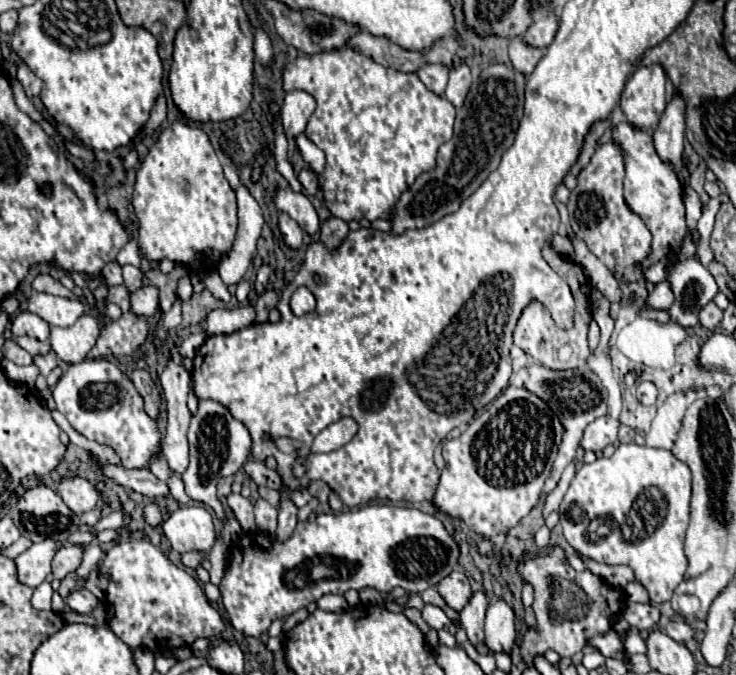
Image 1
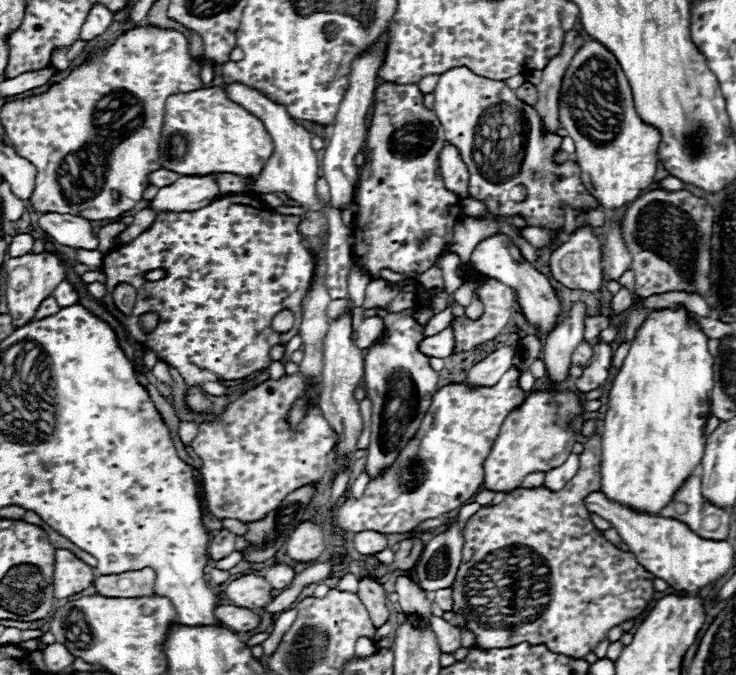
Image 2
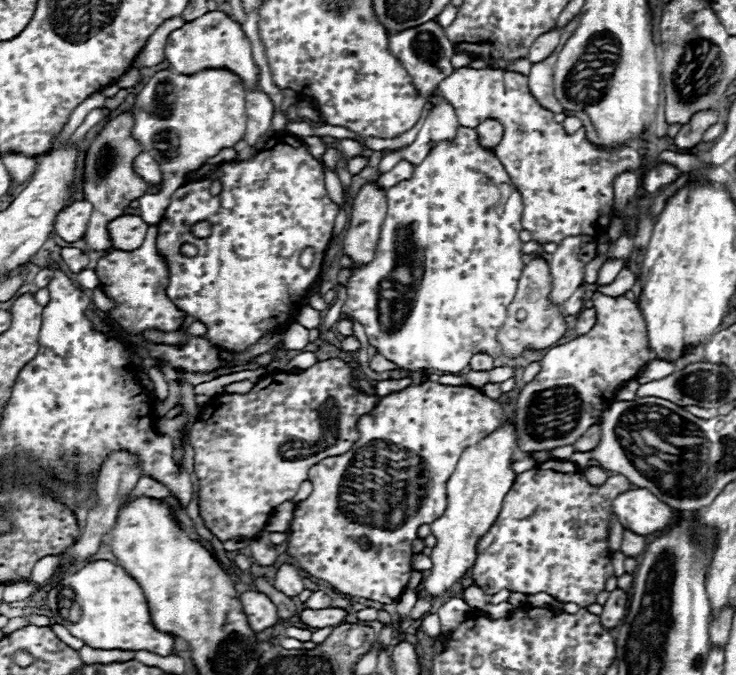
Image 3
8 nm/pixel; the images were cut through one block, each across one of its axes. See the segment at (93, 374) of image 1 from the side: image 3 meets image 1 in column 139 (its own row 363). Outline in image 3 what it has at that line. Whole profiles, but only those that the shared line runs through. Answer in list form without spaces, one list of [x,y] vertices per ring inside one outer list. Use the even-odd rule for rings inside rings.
[[[460,126],[454,142],[442,142],[438,148],[434,148],[430,152],[430,156],[420,166],[414,168],[412,178],[402,180],[396,186],[392,186],[386,192],[386,196],[388,196],[388,212],[386,212],[384,224],[380,228],[380,242],[376,246],[376,258],[368,266],[352,270],[350,282],[346,286],[348,288],[348,300],[344,304],[344,312],[350,314],[354,320],[358,320],[364,326],[366,336],[368,336],[368,344],[374,346],[386,360],[396,364],[400,370],[408,370],[408,372],[412,372],[412,370],[440,370],[440,372],[458,374],[468,366],[470,358],[478,352],[490,354],[492,358],[498,358],[502,354],[502,350],[500,350],[500,344],[496,340],[496,334],[508,318],[508,306],[516,294],[518,280],[520,280],[520,274],[524,270],[522,252],[520,252],[522,240],[518,238],[518,232],[522,230],[522,224],[520,224],[522,198],[520,198],[518,190],[514,188],[514,184],[510,182],[500,160],[494,156],[494,152],[478,146],[474,128],[462,128]]]

